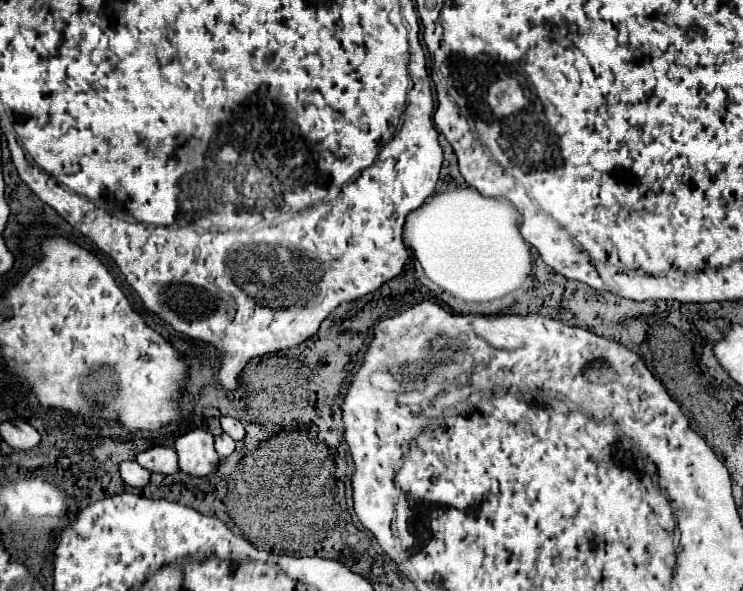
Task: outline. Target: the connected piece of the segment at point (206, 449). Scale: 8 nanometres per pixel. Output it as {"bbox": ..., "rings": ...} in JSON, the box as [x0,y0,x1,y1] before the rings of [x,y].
{"bbox":[175,428,219,476],"rings":[[[201,428],[189,430],[175,440],[179,470],[191,476],[209,476],[219,464],[219,454],[213,448],[213,436]]]}

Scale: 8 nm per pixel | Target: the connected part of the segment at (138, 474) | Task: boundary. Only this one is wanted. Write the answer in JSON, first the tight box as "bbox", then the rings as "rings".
{"bbox":[119,460,151,486],"rings":[[[125,460],[119,464],[119,472],[121,472],[121,478],[129,484],[129,486],[147,486],[149,484],[149,476],[151,472],[145,470],[143,466],[139,466],[135,460]]]}

